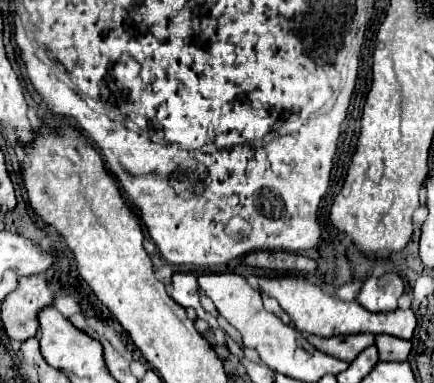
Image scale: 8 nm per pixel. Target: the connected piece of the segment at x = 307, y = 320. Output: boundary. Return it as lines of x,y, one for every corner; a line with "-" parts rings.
275,276
275,278
259,278
259,290
265,292
267,296
275,298
279,302
279,306
283,310
289,312
289,316
293,318
295,322
295,328
301,330
301,332
307,332
307,334
315,334
315,336
337,336
337,334
359,334
359,332
369,332
369,334
389,334
389,336
397,336
397,338
403,338
403,340
411,340
413,336
413,330
417,326
415,322
415,314
411,310
393,310
393,312
369,312
365,310
361,304
357,302
345,302
337,296
331,296
327,292
321,290
321,286
317,284
311,284
307,278
303,276

